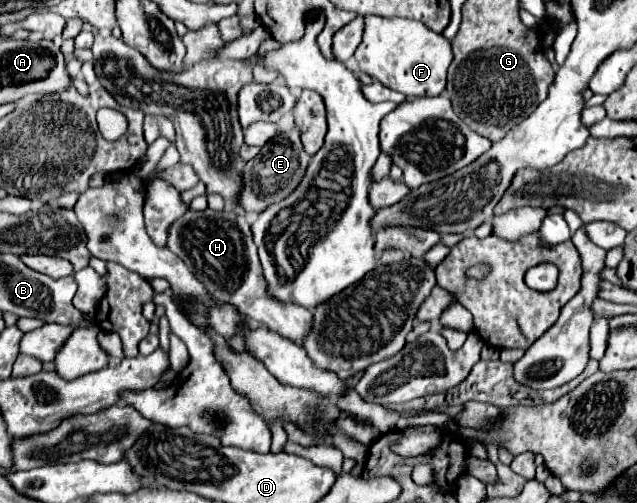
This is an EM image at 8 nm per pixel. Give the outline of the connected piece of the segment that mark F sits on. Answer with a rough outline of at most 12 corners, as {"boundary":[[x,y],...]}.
{"boundary":[[366,16],[360,70],[438,96],[450,42],[416,20]]}

